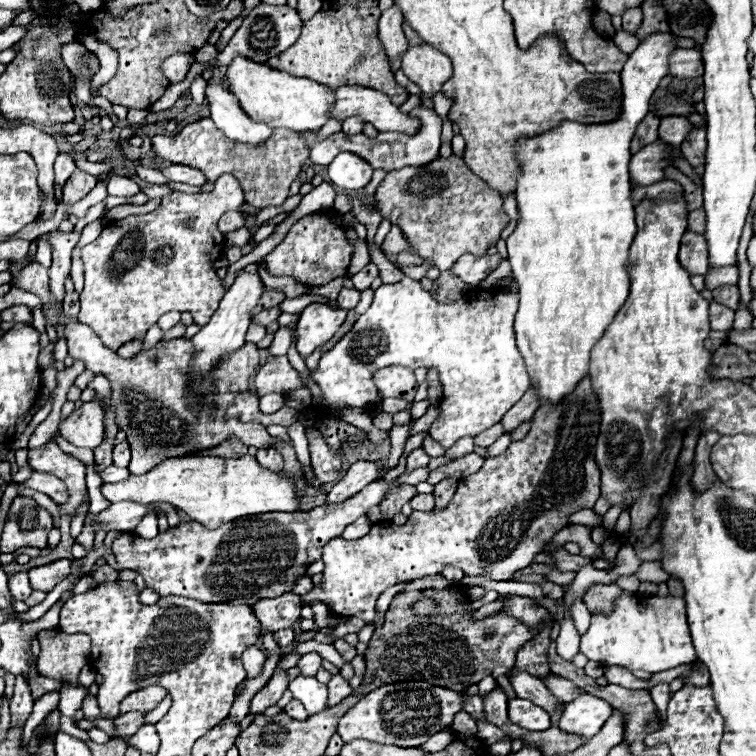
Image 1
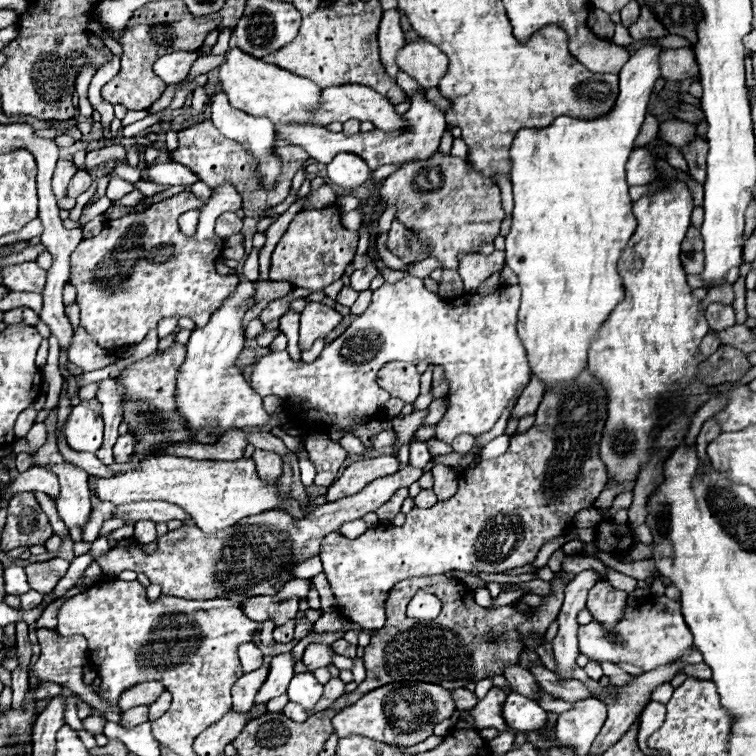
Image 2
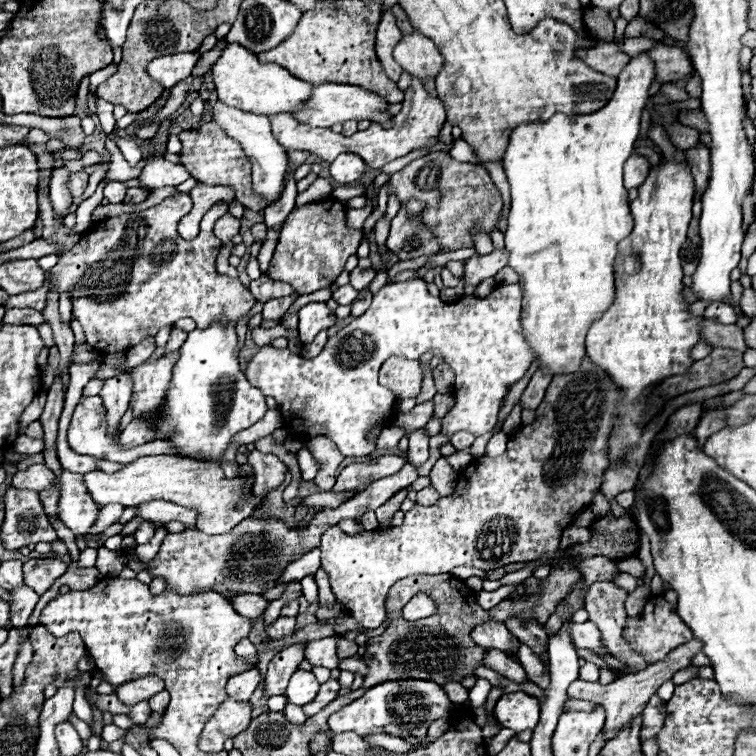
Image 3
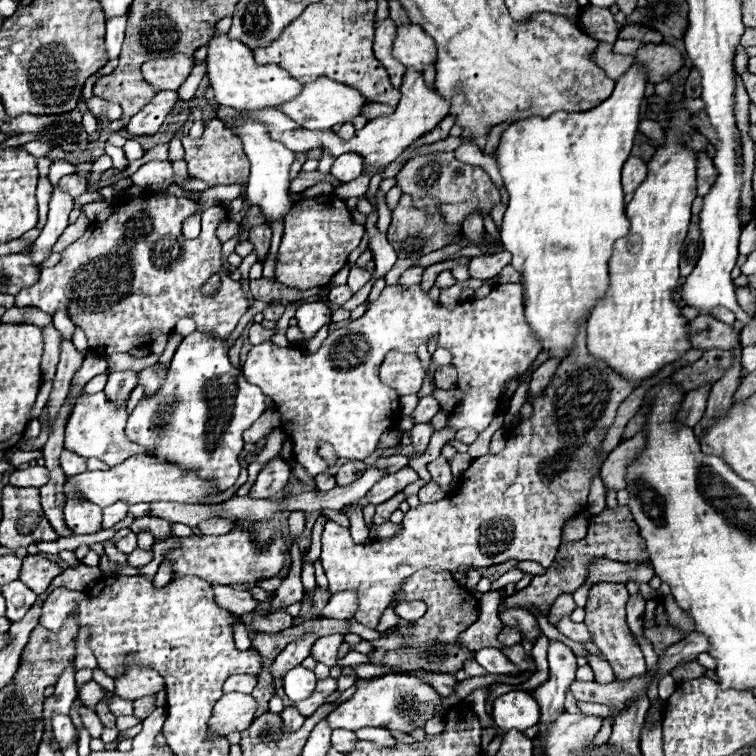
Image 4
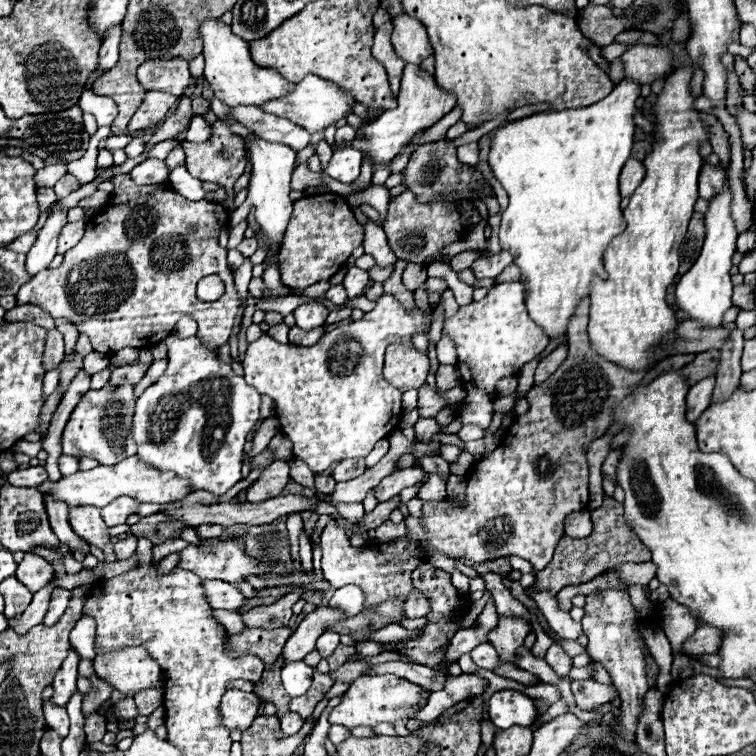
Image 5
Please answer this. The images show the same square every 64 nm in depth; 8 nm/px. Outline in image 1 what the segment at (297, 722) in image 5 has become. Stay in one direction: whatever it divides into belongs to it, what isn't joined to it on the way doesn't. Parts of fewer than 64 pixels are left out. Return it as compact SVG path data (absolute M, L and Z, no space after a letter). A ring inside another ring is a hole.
M292 700L288 706L284 706L284 712L286 712L290 718L294 718L294 720L304 720L304 718L308 718L308 712L304 710L302 702L296 702L296 700Z

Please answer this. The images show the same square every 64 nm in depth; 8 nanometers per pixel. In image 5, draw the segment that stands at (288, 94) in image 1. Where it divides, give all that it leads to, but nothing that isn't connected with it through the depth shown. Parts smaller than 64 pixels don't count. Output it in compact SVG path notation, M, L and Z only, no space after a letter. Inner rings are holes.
M204 20L198 28L198 34L202 38L202 54L206 60L204 68L204 80L214 90L214 96L220 98L226 106L240 106L240 104L252 104L260 106L260 102L266 102L268 98L280 98L284 96L294 84L284 80L280 74L276 74L272 68L260 68L250 58L248 44L232 34L232 28L224 24L222 20Z

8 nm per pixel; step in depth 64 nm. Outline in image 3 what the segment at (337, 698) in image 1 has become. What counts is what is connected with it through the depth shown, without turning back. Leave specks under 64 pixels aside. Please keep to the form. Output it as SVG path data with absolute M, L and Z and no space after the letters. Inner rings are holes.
M328 680L324 684L320 684L320 690L316 694L316 698L310 702L310 704L304 704L302 710L306 716L312 716L316 712L320 712L326 704L330 704L336 696L338 696L338 690L340 690L340 684L338 680Z

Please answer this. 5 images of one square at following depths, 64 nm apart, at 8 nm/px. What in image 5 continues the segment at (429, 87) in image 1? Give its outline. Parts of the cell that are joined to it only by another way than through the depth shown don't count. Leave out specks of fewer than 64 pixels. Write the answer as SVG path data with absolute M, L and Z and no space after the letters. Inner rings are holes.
M398 14L392 18L394 32L392 32L392 44L396 54L404 62L416 62L422 64L424 58L432 56L432 44L426 36L426 28L408 14Z

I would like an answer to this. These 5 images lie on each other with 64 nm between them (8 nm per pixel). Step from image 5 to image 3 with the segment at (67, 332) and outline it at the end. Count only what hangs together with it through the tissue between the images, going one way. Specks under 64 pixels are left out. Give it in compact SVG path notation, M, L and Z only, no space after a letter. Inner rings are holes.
M62 294L58 300L58 310L60 310L60 318L64 324L70 324L72 318L72 302L70 302L70 294Z

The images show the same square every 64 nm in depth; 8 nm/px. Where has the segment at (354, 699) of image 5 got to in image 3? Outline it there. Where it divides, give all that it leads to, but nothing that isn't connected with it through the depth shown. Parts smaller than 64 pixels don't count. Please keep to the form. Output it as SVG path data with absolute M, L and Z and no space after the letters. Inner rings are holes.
M388 680L382 684L376 684L368 688L360 698L344 706L342 710L334 712L328 718L328 726L332 732L344 732L352 730L356 734L370 734L370 732L388 732L392 736L404 738L404 736L416 736L424 738L432 720L448 718L452 712L452 702L442 692L442 688L436 682L430 680ZM428 706L432 706L432 714L428 714Z

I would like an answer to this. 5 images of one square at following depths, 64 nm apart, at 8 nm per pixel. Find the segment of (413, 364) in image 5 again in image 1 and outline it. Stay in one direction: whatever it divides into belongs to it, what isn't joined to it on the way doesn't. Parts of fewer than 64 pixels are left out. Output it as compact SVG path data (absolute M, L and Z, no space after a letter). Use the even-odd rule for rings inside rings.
M386 366L374 374L374 384L384 398L400 398L416 388L416 376L406 366Z

